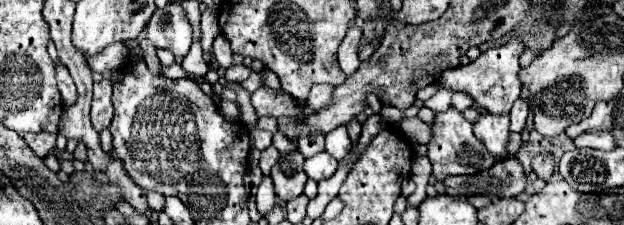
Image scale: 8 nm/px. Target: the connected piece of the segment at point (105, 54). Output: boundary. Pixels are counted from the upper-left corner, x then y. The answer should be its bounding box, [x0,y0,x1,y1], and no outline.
[86,42,128,74]

